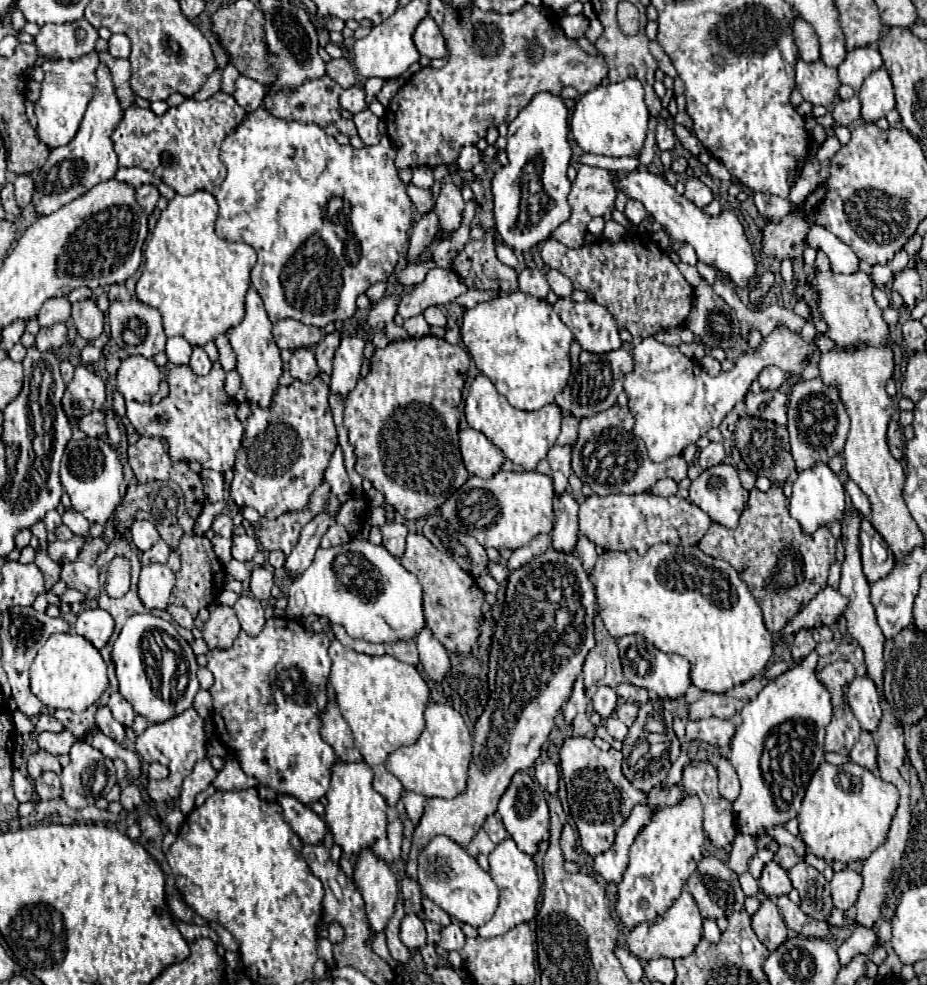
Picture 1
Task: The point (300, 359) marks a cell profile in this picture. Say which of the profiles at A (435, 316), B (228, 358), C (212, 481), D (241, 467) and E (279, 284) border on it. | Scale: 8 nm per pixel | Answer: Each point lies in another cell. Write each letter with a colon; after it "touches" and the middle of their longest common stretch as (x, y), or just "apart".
A: apart
B: apart
C: apart
D: touches (307, 381)
E: apart

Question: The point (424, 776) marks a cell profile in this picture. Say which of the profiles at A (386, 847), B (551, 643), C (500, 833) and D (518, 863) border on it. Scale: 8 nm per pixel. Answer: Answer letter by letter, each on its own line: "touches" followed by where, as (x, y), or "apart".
A: apart
B: touches (467, 776)
C: apart
D: apart

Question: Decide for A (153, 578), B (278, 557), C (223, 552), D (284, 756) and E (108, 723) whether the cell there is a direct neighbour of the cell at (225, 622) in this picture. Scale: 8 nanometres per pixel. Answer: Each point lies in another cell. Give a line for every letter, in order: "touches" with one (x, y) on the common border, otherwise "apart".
A: apart
B: apart
C: apart
D: touches (229, 647)
E: apart

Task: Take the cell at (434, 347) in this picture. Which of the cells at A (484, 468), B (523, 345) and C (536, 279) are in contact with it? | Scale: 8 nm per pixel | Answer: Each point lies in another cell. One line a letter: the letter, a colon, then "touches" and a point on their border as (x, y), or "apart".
A: touches (461, 455)
B: touches (466, 351)
C: apart

